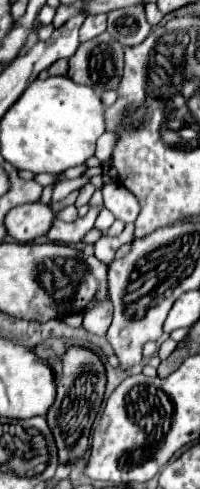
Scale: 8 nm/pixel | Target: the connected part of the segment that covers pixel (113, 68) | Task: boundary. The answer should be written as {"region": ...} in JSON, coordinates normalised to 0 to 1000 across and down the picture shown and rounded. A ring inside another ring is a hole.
{"region":[[[515,65],[505,74],[445,82],[445,86],[415,86],[385,106],[345,119],[345,131],[335,123],[295,123],[275,127],[265,135],[245,135],[205,155],[345,155],[365,168],[385,172],[425,172],[425,176],[455,176],[495,196],[525,188],[525,184],[585,184],[595,168],[605,168],[605,151],[615,151],[615,94],[565,82],[535,65]]]}

